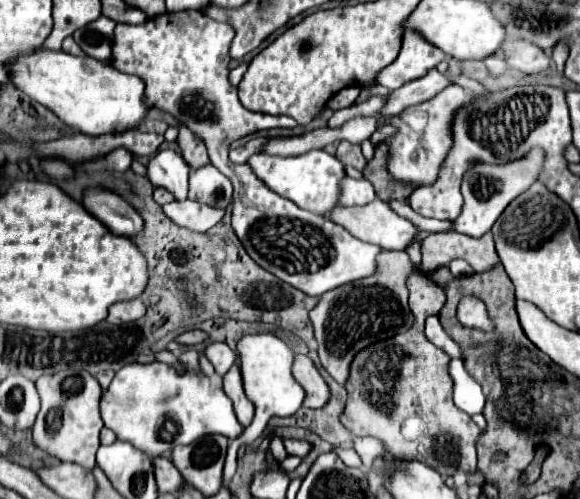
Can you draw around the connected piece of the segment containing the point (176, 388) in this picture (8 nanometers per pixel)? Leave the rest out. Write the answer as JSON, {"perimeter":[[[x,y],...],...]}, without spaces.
{"perimeter":[[[186,348],[179,355],[179,361],[187,369],[185,373],[177,373],[170,365],[158,361],[125,365],[115,373],[101,397],[99,411],[105,427],[109,427],[117,439],[131,443],[139,451],[143,449],[149,457],[163,455],[175,445],[189,445],[203,435],[219,433],[235,439],[243,433],[243,425],[239,425],[233,413],[231,399],[201,373],[199,352]]]}

